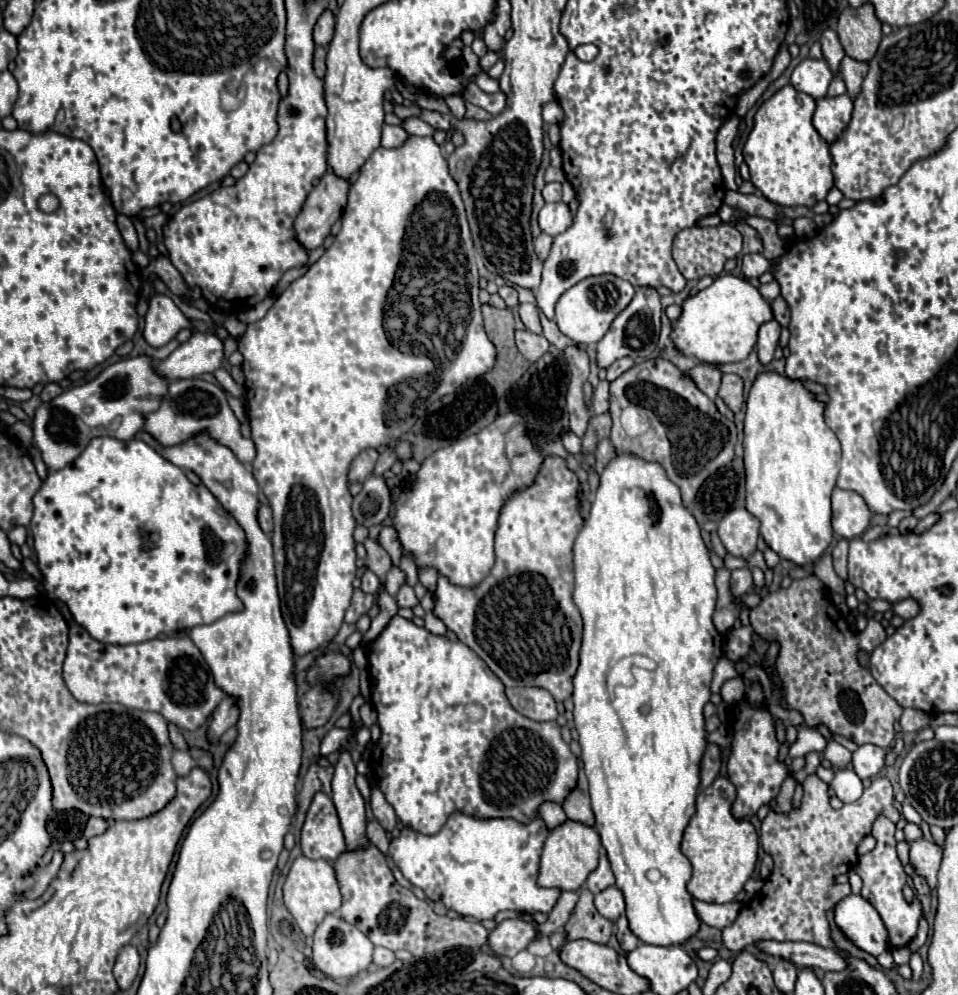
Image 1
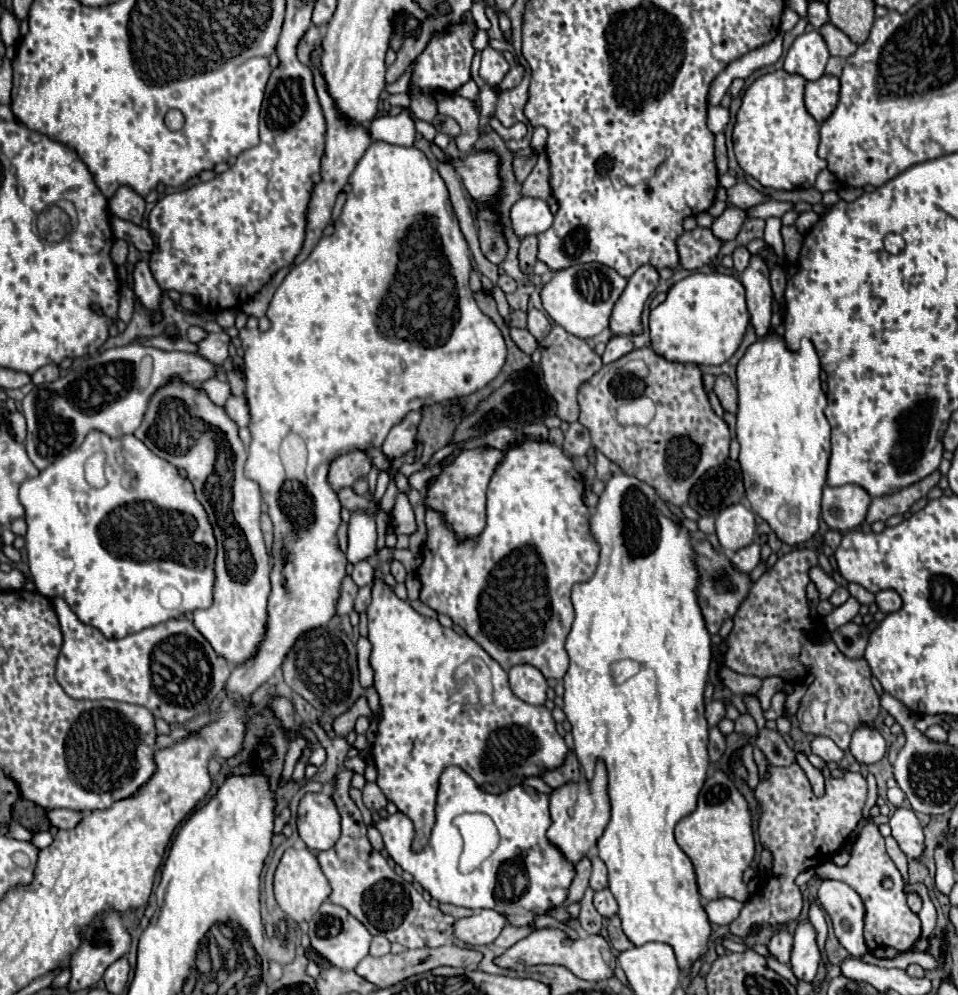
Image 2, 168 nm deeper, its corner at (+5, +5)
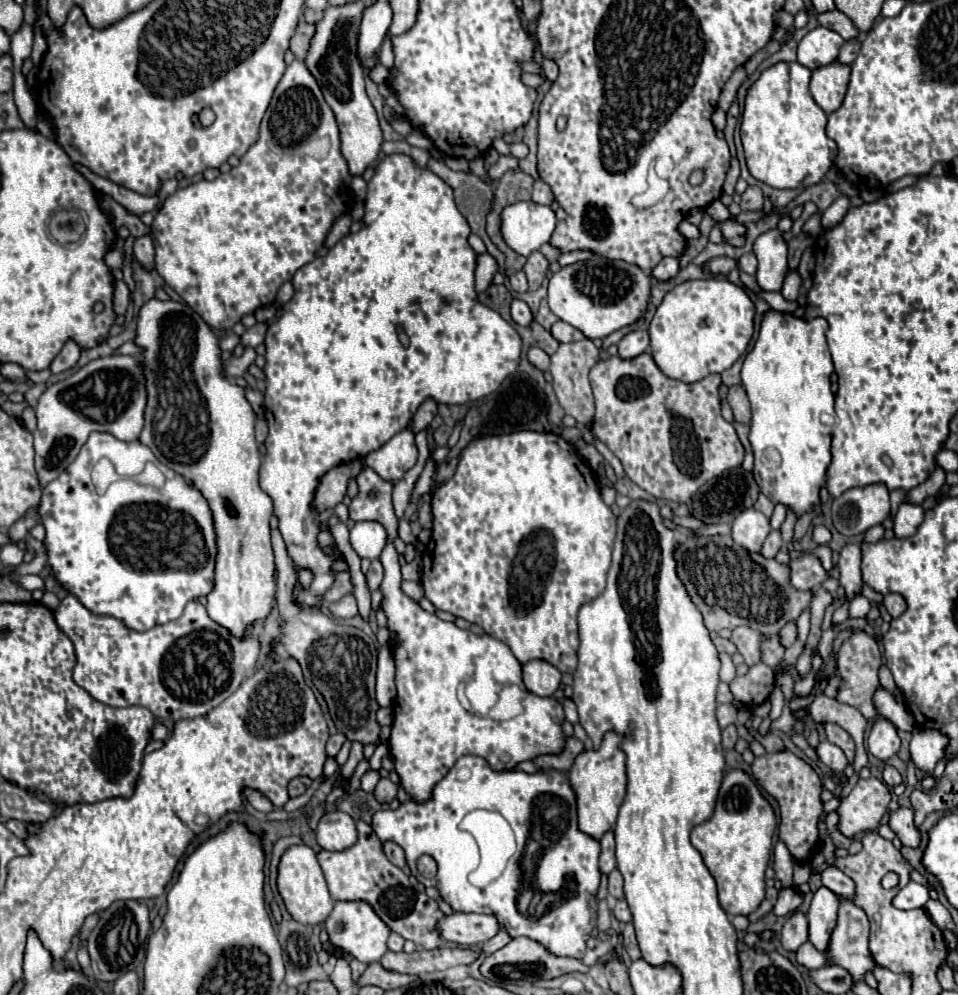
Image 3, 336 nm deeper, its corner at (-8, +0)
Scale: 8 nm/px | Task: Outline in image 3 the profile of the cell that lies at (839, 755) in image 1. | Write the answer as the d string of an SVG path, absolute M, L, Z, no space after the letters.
M828 740L820 742L818 748L816 748L816 752L818 752L822 764L826 764L830 770L844 772L844 768L848 766L848 758L846 758L846 754L844 754L836 744L832 744L832 742L828 742Z

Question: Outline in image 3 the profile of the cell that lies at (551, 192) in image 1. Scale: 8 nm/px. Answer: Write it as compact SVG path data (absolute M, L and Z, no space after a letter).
M538 178L536 182L534 182L534 190L532 190L532 200L534 202L538 202L538 204L552 204L552 200L554 200L554 194L552 194L552 190L550 190L550 186L542 180L542 178Z

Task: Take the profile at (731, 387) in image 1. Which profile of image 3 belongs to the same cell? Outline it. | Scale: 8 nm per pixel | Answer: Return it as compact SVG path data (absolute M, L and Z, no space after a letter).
M732 386L728 392L728 404L734 412L736 422L750 424L750 402L746 396L746 390L742 386Z

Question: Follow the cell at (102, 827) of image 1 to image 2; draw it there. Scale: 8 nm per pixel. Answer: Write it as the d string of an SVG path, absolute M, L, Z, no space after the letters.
M49 809L47 819L53 827L73 829L81 821L81 813L79 811L69 811L69 809Z

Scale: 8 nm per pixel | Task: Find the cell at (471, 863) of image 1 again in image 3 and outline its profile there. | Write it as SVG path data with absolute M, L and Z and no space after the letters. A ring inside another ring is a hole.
M462 756L434 786L428 802L418 804L408 800L400 804L398 810L380 810L374 814L372 828L382 842L392 840L404 850L406 862L418 880L422 880L422 876L416 870L416 858L430 854L438 862L438 874L422 882L438 888L442 900L456 912L492 914L512 938L532 938L556 956L584 956L586 940L596 924L594 896L600 884L600 844L578 830L576 800L566 774L554 770L538 774L520 770L494 772L484 758ZM476 808L504 814L518 842L518 850L504 874L486 888L472 886L468 878L452 866L452 834L456 834L460 818Z

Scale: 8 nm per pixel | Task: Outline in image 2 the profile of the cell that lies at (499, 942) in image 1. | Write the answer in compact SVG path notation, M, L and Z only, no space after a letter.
M479 909L453 923L453 935L467 945L489 945L507 925L505 917L491 909Z

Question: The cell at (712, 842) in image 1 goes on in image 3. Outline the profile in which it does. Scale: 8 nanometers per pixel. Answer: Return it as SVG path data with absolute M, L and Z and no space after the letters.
M744 770L724 776L716 810L710 820L692 830L692 846L702 854L706 868L718 884L718 900L726 914L748 916L764 900L764 872L772 852L776 816L754 780Z

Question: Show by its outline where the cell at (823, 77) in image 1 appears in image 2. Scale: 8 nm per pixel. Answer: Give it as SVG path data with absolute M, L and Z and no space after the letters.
M817 31L799 35L785 55L785 71L799 73L807 81L815 81L825 73L829 49Z

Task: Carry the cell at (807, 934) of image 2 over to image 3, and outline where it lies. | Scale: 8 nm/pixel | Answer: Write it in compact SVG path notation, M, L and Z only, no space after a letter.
M828 888L816 890L810 910L808 910L808 932L810 942L818 952L828 952L828 942L832 938L832 930L836 928L836 914L838 914L840 900Z

